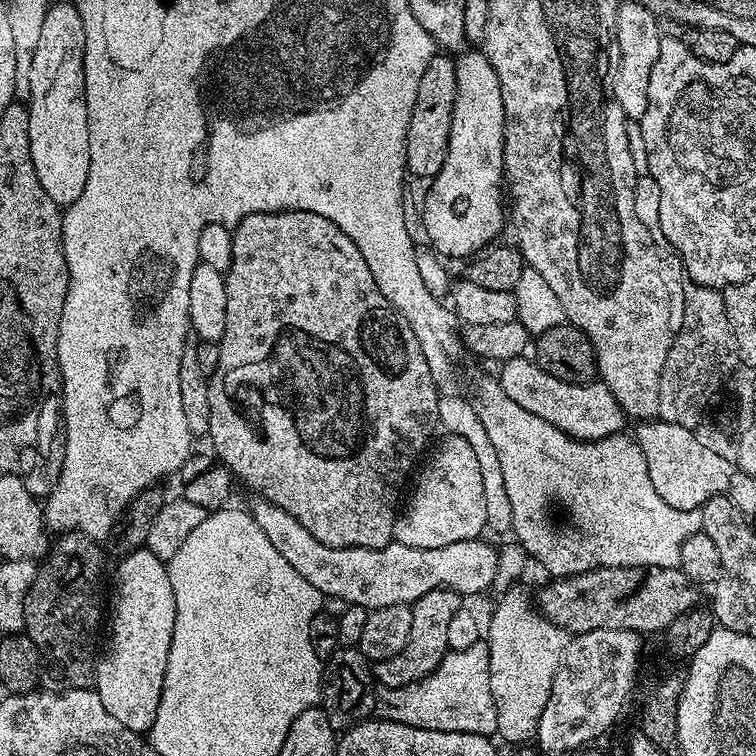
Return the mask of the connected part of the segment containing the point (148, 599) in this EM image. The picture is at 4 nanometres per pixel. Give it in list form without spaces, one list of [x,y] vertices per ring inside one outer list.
[[[147,546],[137,552],[129,552],[116,568],[116,601],[111,601],[112,637],[108,640],[108,649],[103,649],[96,662],[96,682],[94,691],[102,698],[102,706],[106,706],[113,718],[118,718],[126,730],[147,733],[156,721],[158,702],[162,698],[164,679],[166,678],[166,662],[170,642],[174,638],[174,589],[170,587],[170,574],[165,561],[160,560]]]

